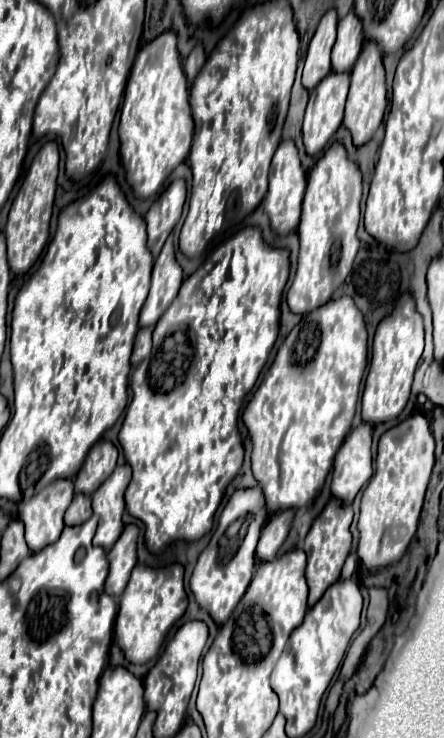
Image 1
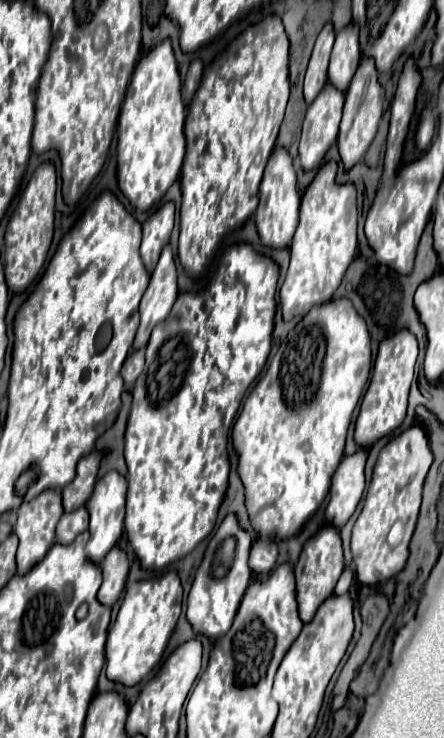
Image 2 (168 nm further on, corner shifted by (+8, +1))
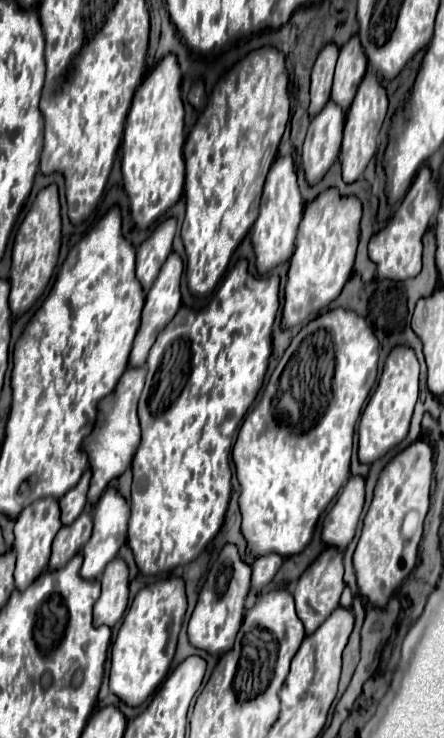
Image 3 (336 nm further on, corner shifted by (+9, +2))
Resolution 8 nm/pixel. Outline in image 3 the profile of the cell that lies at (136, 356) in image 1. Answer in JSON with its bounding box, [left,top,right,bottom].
[83,368,145,504]

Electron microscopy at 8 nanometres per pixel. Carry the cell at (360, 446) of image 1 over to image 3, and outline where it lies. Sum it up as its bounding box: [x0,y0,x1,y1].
[323,476,365,550]

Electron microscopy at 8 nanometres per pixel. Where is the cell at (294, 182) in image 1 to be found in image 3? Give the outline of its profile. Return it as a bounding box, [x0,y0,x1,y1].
[251,156,305,274]

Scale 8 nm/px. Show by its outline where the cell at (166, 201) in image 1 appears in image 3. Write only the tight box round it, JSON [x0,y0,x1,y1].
[137,218,177,292]

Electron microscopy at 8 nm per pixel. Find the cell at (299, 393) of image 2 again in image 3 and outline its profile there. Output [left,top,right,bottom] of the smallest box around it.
[233,308,379,558]

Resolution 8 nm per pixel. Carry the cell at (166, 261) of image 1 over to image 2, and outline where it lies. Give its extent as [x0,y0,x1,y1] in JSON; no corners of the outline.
[134,245,178,349]

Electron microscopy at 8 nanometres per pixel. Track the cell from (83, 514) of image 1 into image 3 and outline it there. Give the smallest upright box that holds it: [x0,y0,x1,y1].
[49,514,93,570]

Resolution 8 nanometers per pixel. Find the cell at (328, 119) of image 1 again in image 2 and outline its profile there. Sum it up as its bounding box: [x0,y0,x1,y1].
[300,83,344,169]

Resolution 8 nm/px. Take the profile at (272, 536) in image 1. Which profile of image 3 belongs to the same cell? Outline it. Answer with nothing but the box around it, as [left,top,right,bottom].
[251,554,283,594]

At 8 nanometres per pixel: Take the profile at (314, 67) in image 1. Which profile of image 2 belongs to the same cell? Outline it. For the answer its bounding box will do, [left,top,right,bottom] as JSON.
[304,23,334,103]

